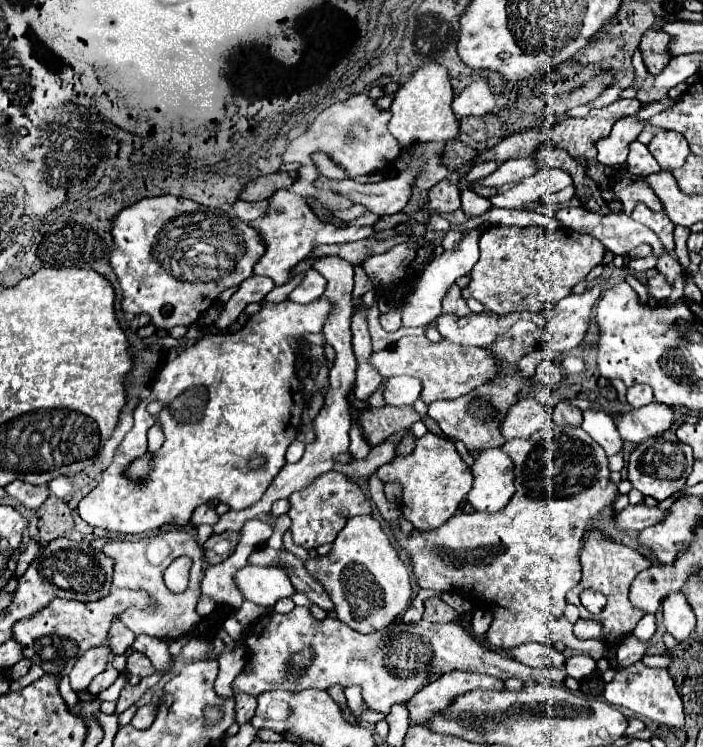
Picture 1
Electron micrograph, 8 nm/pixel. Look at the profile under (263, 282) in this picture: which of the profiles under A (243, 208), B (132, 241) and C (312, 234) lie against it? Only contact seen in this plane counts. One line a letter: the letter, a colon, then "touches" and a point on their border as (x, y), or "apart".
A: apart
B: touches (244, 280)
C: touches (267, 276)

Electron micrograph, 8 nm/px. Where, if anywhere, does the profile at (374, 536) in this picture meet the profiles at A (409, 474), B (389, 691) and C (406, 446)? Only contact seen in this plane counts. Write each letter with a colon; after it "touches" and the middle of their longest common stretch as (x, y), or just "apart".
A: apart
B: touches (362, 632)
C: apart

